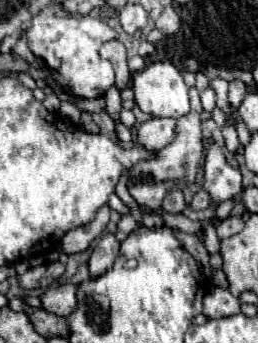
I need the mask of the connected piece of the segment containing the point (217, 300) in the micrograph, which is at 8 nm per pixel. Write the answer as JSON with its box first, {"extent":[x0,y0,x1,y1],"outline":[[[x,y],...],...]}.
{"extent":[203,288,241,318],"outline":[[[213,288],[203,298],[203,314],[207,318],[225,318],[225,316],[235,316],[239,312],[241,312],[239,300],[229,290]]]}

